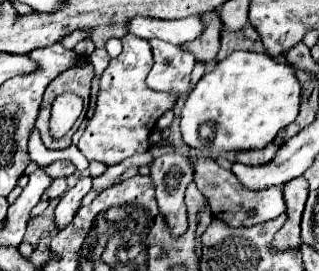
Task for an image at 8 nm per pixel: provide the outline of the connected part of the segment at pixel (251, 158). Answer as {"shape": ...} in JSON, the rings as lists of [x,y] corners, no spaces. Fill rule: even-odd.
{"shape":[[[269,143],[261,151],[239,151],[235,155],[237,155],[239,163],[243,163],[243,165],[265,165],[265,163],[271,163],[271,159],[275,157],[277,149],[279,149],[279,145]]]}

